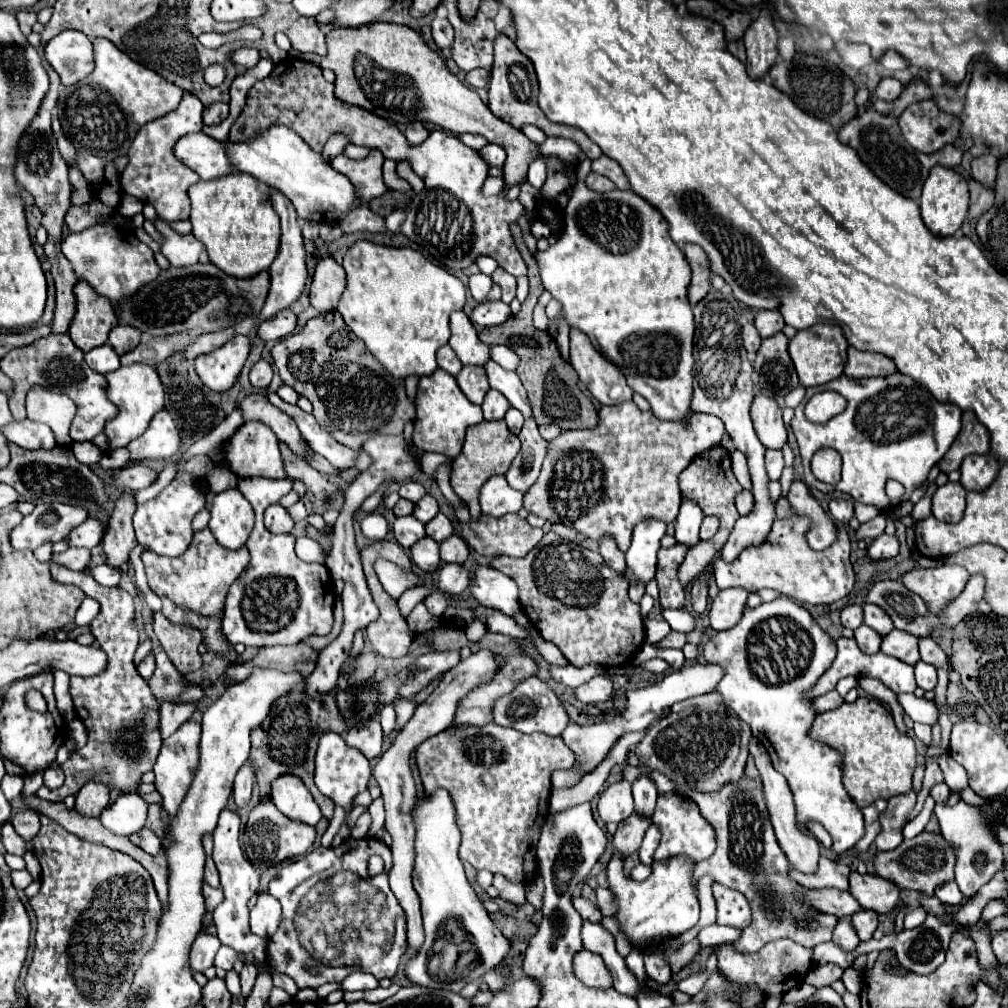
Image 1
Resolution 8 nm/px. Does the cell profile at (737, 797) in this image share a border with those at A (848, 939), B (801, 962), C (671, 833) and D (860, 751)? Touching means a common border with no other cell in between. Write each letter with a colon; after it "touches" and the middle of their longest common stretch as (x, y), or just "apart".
A: touches (834, 928)
B: touches (768, 942)
C: touches (709, 824)
D: apart

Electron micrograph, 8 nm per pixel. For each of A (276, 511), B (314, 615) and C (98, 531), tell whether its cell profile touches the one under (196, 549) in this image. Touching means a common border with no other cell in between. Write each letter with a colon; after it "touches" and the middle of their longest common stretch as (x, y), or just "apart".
A: apart
B: touches (238, 576)
C: apart

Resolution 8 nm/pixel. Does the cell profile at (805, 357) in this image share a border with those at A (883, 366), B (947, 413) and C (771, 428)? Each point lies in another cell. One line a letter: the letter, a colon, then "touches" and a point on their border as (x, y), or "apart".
A: touches (846, 359)
B: touches (825, 383)
C: apart

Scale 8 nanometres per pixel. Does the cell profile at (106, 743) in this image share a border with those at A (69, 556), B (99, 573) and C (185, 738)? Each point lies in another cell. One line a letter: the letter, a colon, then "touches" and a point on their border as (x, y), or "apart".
A: touches (67, 566)
B: touches (97, 581)
C: touches (157, 755)

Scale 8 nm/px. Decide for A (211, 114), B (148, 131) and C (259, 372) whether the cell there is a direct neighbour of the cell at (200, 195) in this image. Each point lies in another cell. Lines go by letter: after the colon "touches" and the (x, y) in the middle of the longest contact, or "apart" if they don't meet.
A: apart
B: touches (189, 198)
C: apart

